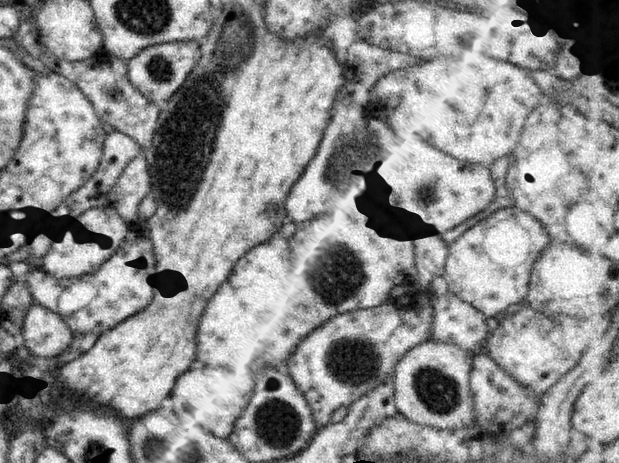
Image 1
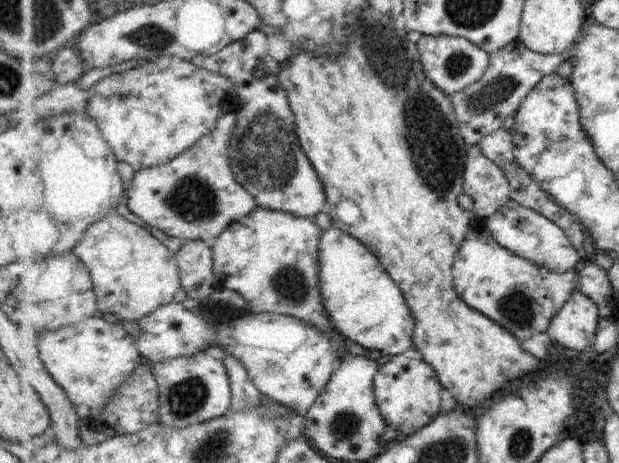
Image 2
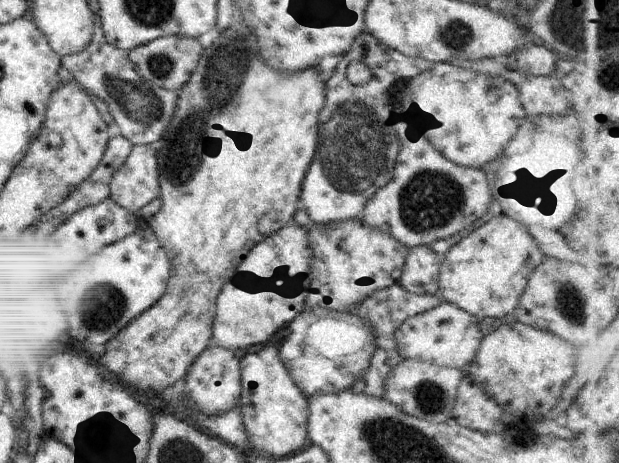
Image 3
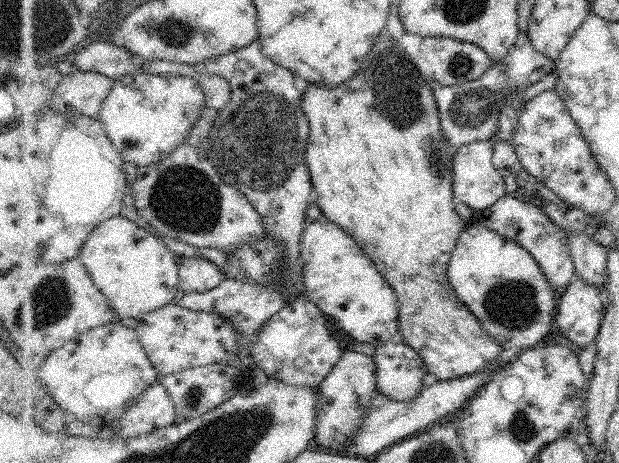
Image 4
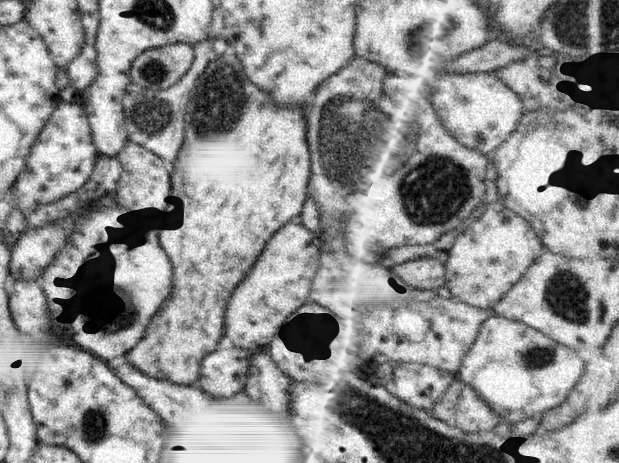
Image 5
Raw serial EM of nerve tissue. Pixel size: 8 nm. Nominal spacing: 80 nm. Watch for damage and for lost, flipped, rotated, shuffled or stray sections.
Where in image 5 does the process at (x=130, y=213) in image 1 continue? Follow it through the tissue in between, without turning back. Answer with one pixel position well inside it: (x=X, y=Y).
(x=145, y=190)

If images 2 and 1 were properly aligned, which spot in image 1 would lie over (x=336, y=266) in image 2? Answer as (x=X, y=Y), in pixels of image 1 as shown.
(x=281, y=273)

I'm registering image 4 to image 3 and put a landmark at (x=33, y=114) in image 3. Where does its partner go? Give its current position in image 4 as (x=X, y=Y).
(x=585, y=114)

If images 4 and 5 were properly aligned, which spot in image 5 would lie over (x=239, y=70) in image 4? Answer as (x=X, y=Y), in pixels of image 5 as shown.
(x=377, y=76)

